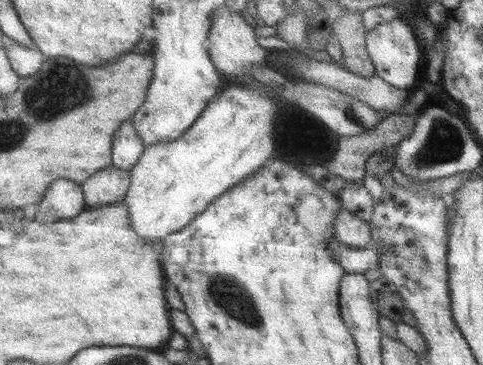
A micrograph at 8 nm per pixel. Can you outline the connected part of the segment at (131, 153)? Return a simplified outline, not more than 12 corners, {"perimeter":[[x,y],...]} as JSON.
{"perimeter":[[134,121],[115,138],[115,165],[133,170],[147,144]]}

